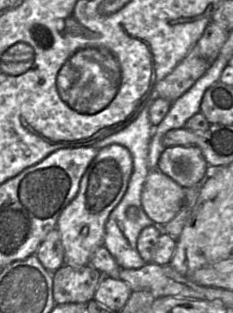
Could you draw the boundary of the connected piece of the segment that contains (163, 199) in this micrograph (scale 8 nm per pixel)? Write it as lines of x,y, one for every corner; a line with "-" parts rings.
158,169
150,170
141,193
141,203
156,225
171,221
183,206
184,199
185,189
182,186

